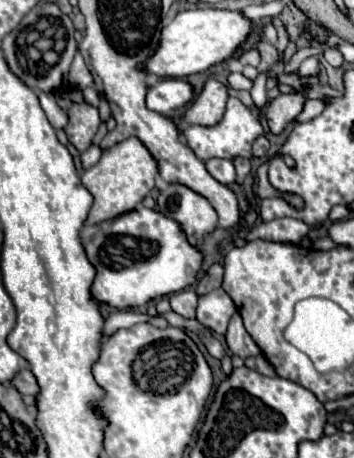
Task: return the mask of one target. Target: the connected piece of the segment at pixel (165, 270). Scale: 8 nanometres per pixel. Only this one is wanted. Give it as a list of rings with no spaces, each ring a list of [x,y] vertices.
[[[138,206],[114,220],[100,224],[98,232],[84,244],[86,256],[96,270],[90,294],[112,308],[138,308],[146,302],[180,292],[196,280],[202,254],[194,248],[180,226],[156,210]]]

